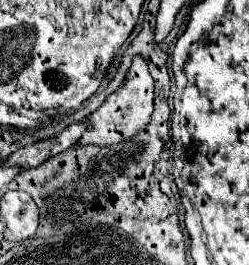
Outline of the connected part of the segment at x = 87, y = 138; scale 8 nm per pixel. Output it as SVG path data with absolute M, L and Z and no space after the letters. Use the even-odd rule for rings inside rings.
M135 56L133 64L127 72L125 84L115 90L93 114L85 118L85 122L89 122L89 128L85 130L85 134L81 136L81 142L77 142L75 148L81 146L115 146L121 142L127 142L129 138L133 138L139 130L145 130L145 126L149 126L149 118L153 112L153 78L147 70L147 64L143 58Z

